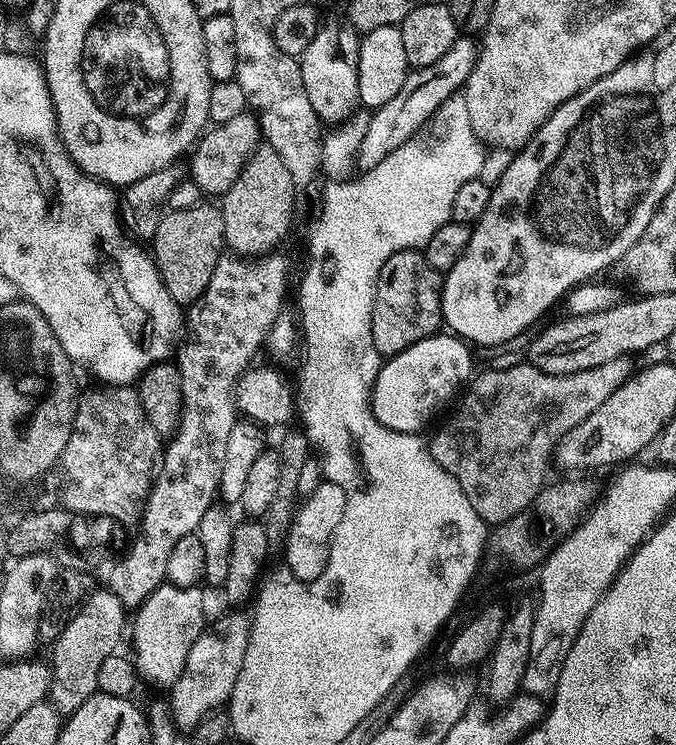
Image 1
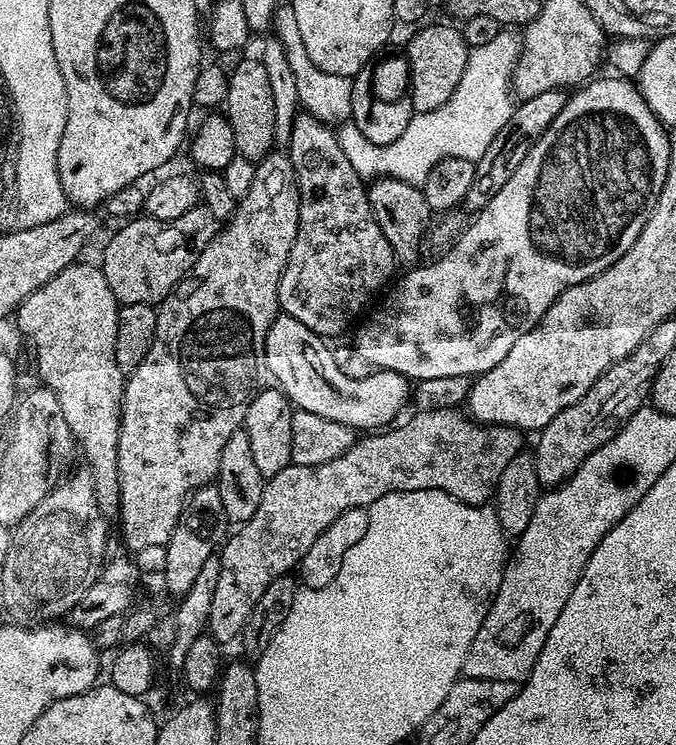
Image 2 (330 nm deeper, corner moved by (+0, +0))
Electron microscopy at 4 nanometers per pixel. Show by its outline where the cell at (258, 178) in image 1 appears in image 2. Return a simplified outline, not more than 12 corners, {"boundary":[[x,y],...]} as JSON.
{"boundary":[[258,58],[228,73],[222,105],[236,151],[273,151],[274,94]]}

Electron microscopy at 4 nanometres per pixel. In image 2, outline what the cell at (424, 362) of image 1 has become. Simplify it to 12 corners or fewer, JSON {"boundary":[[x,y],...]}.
{"boundary":[[278,314],[269,377],[297,409],[362,432],[391,425],[411,383],[349,378],[316,335]]}

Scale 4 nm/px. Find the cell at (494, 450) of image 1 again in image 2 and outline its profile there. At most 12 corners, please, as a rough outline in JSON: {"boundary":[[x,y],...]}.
{"boundary":[[416,412],[267,477],[218,552],[227,646],[338,514],[388,492],[487,505],[520,429]]}

